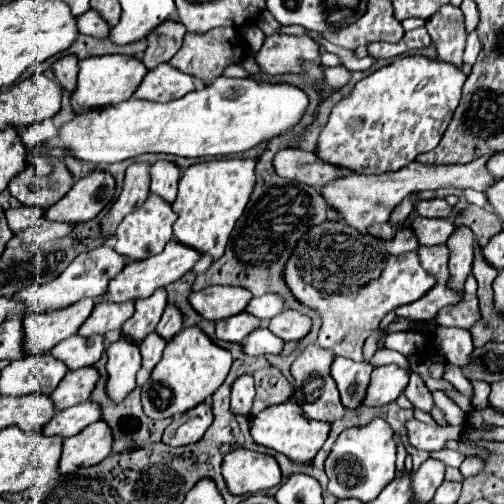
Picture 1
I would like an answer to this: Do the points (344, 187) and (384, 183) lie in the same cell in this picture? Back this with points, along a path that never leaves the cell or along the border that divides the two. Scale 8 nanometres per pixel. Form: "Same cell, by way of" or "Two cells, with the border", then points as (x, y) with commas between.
Same cell, by way of (364, 190)

